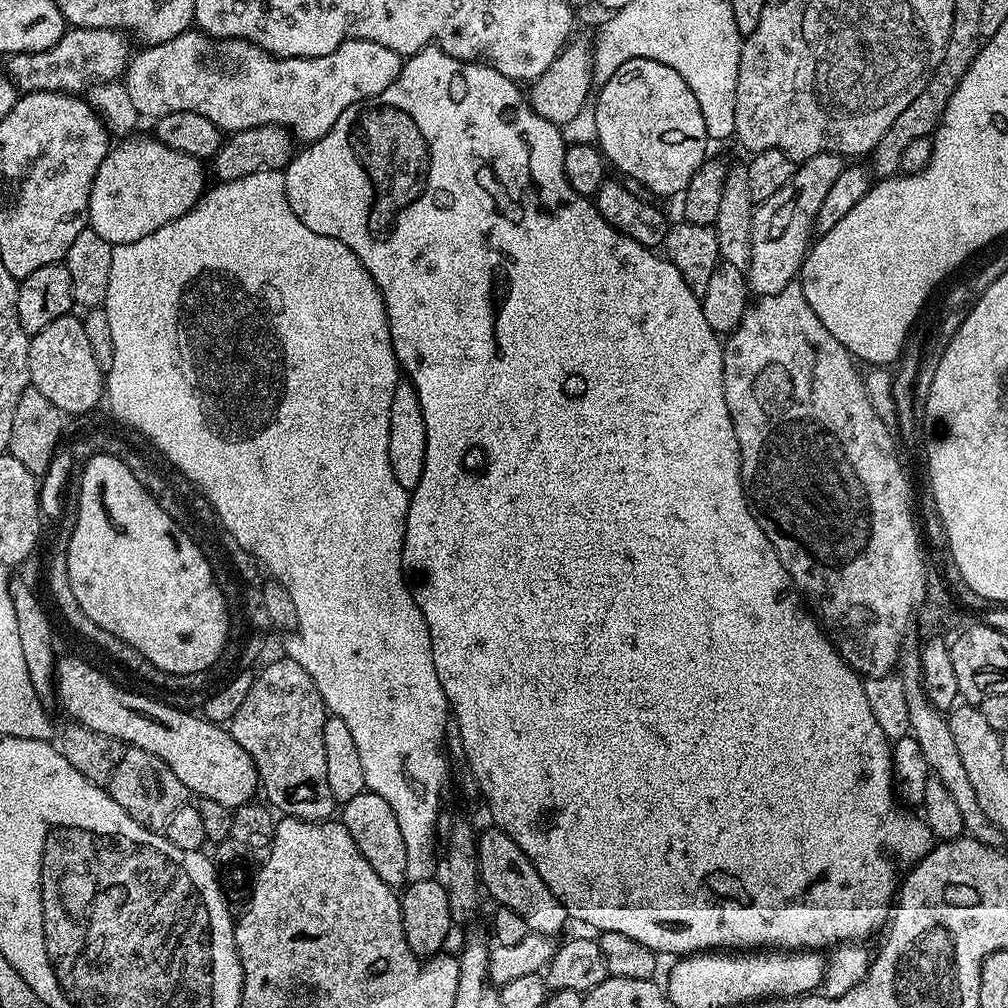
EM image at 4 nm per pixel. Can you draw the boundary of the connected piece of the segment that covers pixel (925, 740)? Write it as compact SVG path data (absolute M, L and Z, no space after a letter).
M901 651L898 661L898 675L906 686L906 710L910 714L909 733L917 740L919 749L922 750L923 757L928 763L929 773L935 779L950 790L950 798L954 798L954 806L958 806L958 811L962 813L964 831L973 840L980 840L983 844L995 845L996 839L1001 839L1002 833L995 828L982 814L982 808L978 806L978 798L974 795L974 786L970 786L970 780L966 778L966 770L962 767L962 758L958 755L958 746L954 743L954 734L950 734L947 715L934 707L930 698L926 698L924 685L920 679L920 653L919 651Z

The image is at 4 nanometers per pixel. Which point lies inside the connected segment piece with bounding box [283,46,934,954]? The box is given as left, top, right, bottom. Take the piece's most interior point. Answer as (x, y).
(681, 752)

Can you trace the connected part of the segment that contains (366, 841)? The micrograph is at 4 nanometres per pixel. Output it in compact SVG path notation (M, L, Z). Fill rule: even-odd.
M365 790L347 800L342 806L342 812L344 812L342 823L346 826L350 838L354 838L362 858L366 858L366 862L370 862L374 874L378 874L378 878L382 878L382 882L386 882L393 890L399 889L409 879L410 857L406 838L402 838L398 818L394 818L394 810L390 810L390 802L386 802L386 798L382 798L378 794Z

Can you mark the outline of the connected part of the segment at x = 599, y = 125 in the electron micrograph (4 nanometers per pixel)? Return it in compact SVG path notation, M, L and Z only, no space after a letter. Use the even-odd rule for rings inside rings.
M630 58L630 62L622 62L622 66L618 66L618 70L614 70L614 74L610 74L610 78L603 81L599 88L594 96L595 143L604 153L605 161L611 167L613 164L621 177L636 179L642 187L661 198L679 197L709 155L710 137L702 106L698 106L698 98L694 98L694 90L686 86L678 70L670 70L670 66L650 58Z

